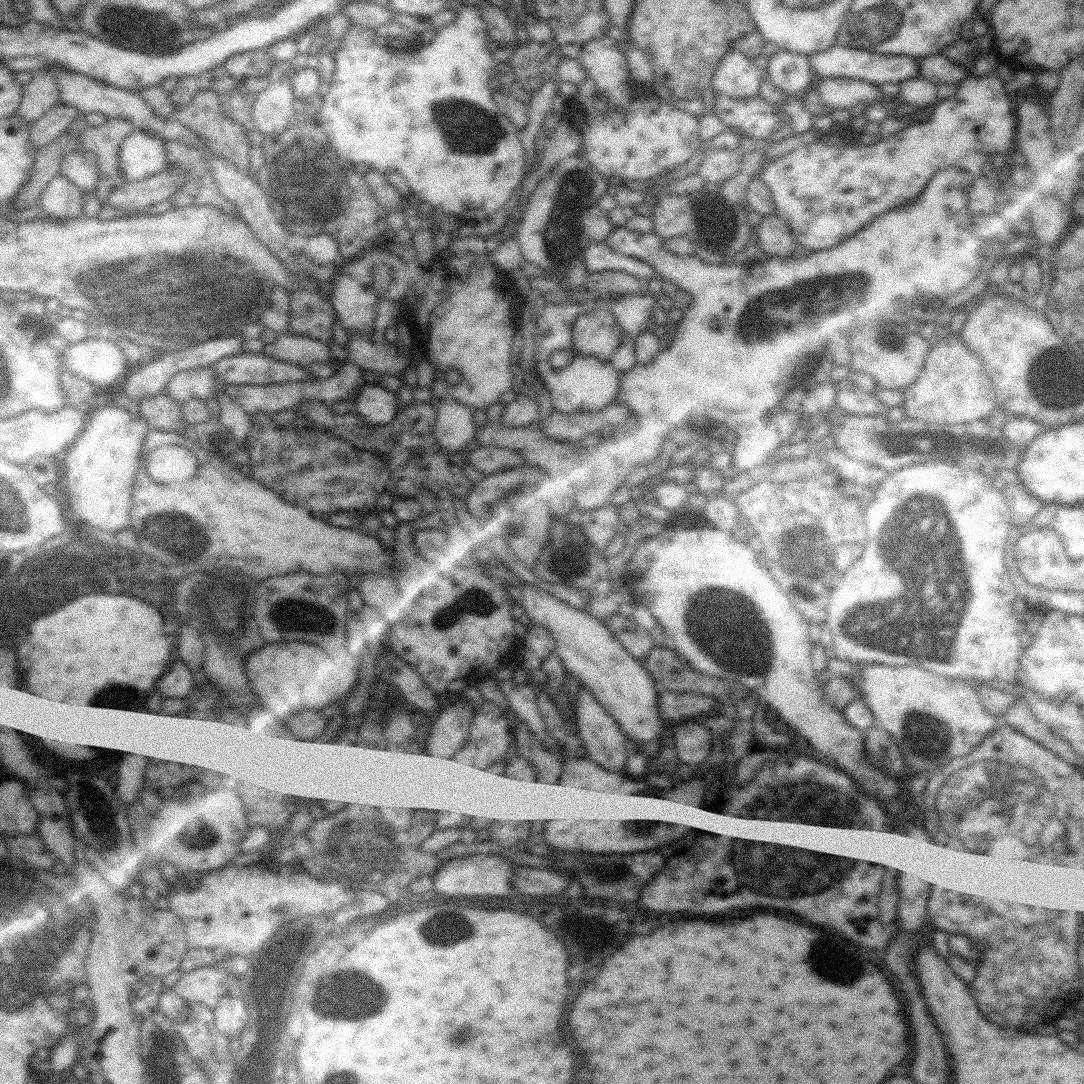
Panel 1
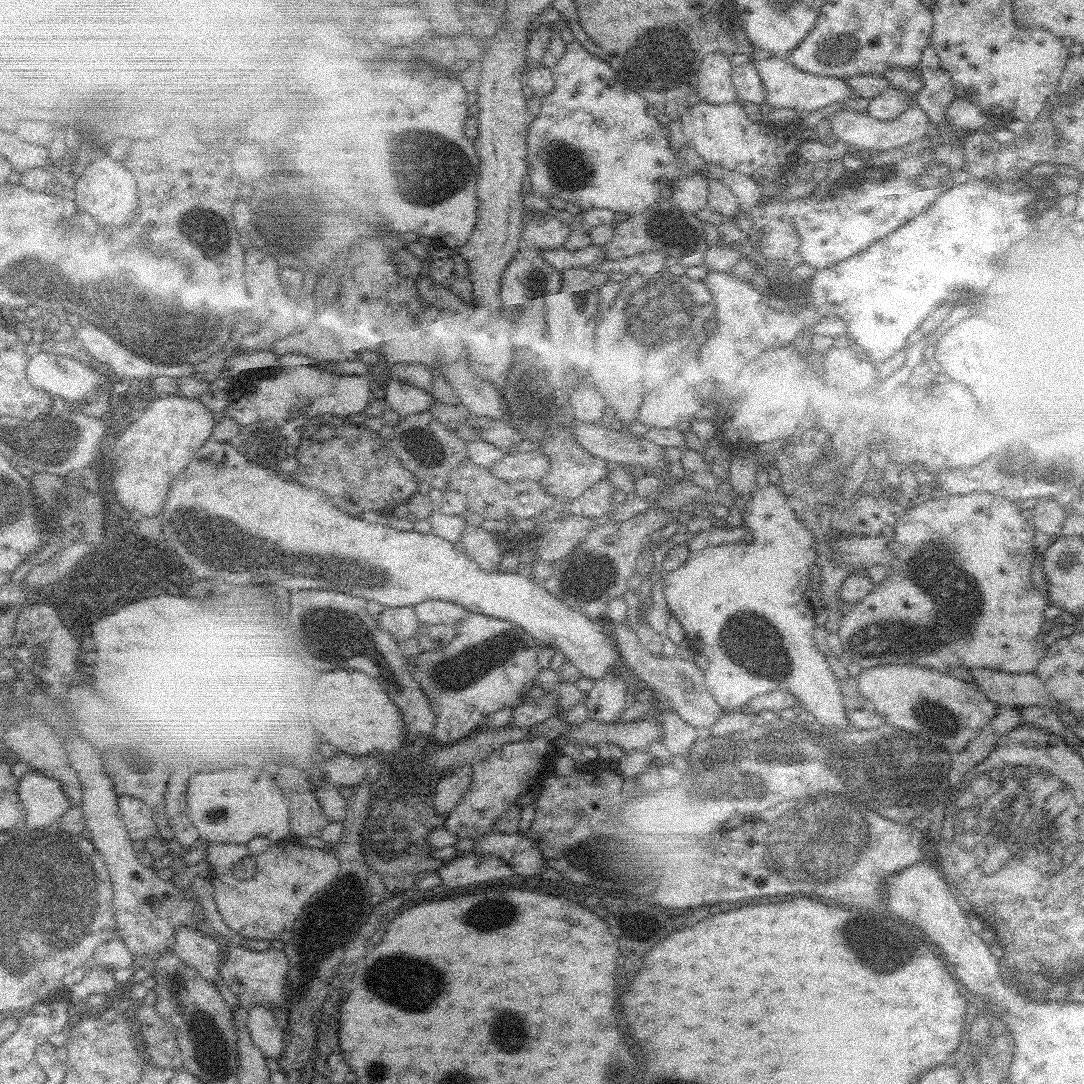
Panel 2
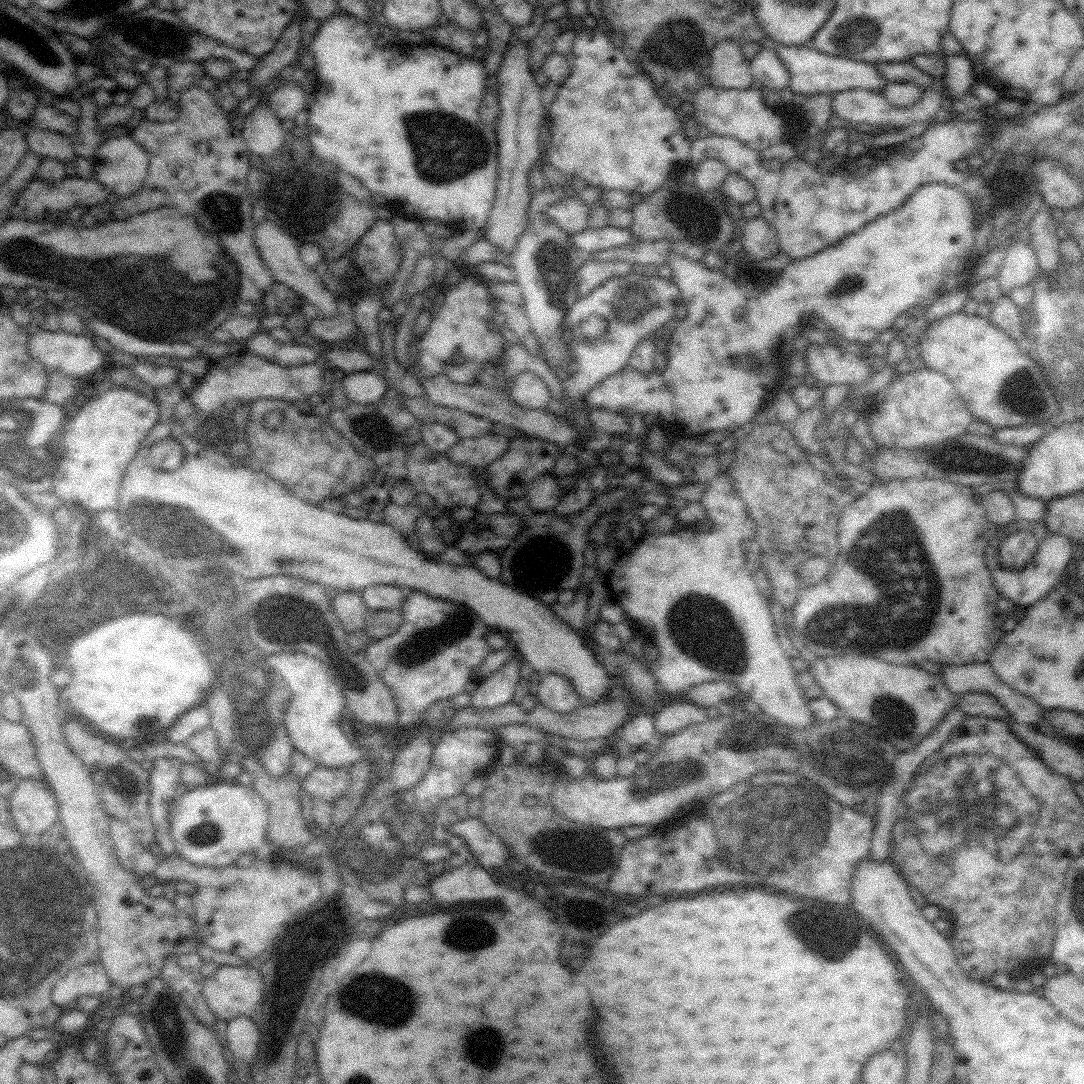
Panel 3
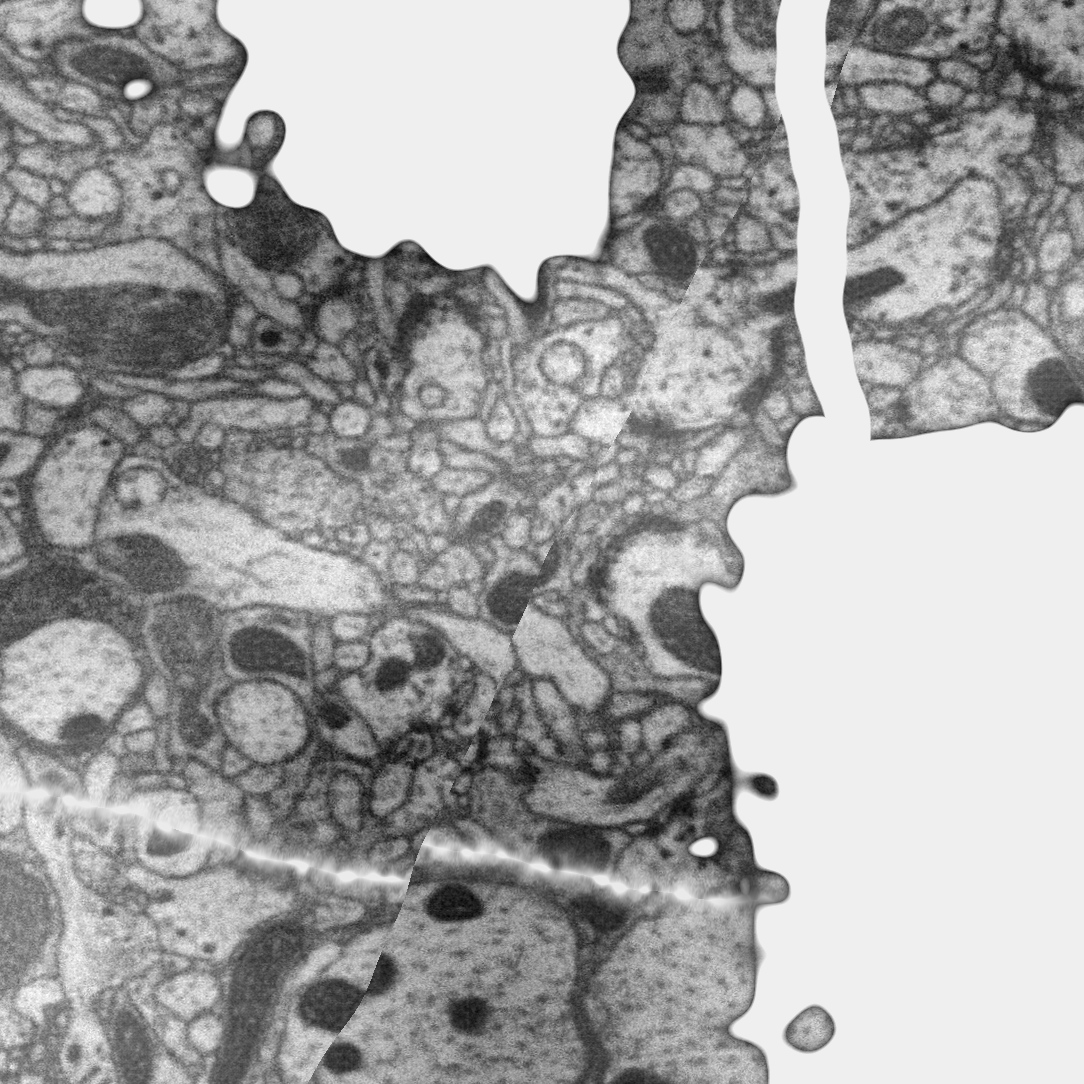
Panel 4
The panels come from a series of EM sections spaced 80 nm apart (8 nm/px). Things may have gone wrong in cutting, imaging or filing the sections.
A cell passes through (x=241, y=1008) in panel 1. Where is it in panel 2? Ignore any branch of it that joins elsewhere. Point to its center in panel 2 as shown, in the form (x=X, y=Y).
(x=262, y=1023)

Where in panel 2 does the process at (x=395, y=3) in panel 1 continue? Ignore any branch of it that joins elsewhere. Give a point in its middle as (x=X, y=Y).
(x=397, y=26)

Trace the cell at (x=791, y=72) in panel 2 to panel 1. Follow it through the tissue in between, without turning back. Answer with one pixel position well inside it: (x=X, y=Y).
(x=836, y=62)

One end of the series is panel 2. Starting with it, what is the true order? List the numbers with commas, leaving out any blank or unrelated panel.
2, 3, 4, 1

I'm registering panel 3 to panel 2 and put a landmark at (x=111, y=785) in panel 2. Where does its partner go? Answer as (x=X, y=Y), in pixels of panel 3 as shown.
(x=96, y=803)

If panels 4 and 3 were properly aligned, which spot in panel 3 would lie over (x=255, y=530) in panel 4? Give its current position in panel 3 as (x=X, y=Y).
(x=276, y=498)

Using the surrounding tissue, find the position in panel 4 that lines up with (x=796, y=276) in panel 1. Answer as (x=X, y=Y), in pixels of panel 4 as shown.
(x=774, y=277)

